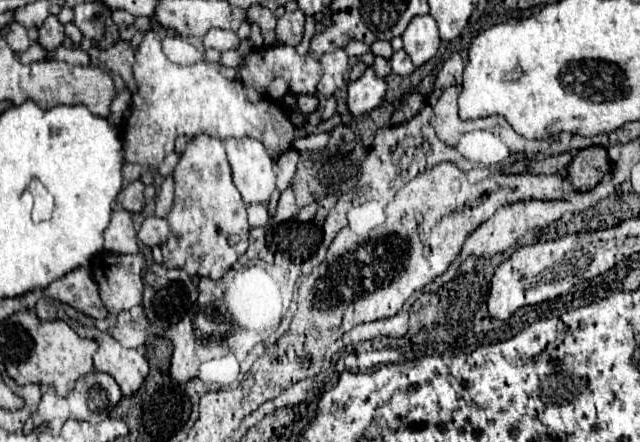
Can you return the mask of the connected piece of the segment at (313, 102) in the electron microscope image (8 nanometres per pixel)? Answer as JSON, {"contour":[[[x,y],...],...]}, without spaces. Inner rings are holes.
{"contour":[[[296,96],[296,104],[304,114],[310,114],[312,110],[316,110],[318,100],[316,100],[316,96]]]}

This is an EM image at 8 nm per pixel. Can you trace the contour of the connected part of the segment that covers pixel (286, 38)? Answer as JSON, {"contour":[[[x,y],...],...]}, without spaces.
{"contour":[[[300,10],[286,12],[276,26],[276,38],[280,44],[298,46],[304,36],[304,14]]]}

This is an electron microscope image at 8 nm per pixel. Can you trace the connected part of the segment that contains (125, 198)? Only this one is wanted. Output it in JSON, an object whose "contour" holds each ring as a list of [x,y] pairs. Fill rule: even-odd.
{"contour":[[[140,180],[128,184],[126,188],[120,190],[120,194],[118,194],[116,200],[118,200],[118,204],[124,210],[128,210],[128,212],[140,212],[142,206],[144,206],[144,202],[142,202],[144,200],[144,184]]]}

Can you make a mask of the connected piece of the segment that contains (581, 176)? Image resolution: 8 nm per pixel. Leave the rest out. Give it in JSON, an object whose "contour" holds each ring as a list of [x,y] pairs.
{"contour":[[[590,146],[580,150],[568,166],[568,180],[574,190],[586,192],[594,188],[608,172],[612,172],[612,160],[608,150],[602,146]]]}

